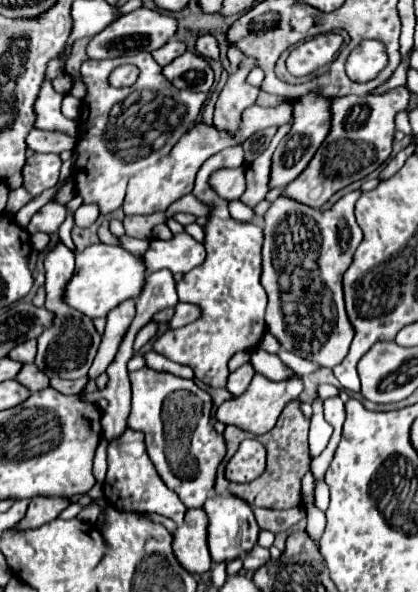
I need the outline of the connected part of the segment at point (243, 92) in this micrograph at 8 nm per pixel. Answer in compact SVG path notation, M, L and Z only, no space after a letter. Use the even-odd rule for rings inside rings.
M245 57L239 69L229 75L229 81L219 93L219 99L215 105L215 121L213 121L215 127L225 127L227 131L233 131L233 127L241 123L241 111L245 111L245 107L251 107L255 103L259 89L245 81L251 69L255 67L257 67L257 59Z

